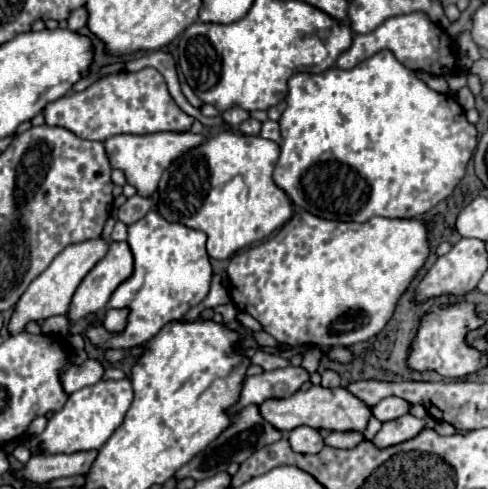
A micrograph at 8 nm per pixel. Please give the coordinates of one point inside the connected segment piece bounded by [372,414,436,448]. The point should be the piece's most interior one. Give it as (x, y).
(407, 426)

